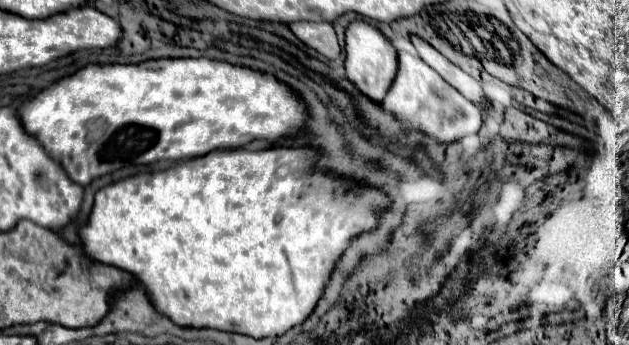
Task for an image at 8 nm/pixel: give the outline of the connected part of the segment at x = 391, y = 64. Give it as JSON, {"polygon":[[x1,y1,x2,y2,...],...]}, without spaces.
{"polygon":[[357,19,353,21,349,27,347,27,347,59,345,59,345,71,347,71,347,77,357,83,357,87,369,95,371,99,375,101,381,101,393,79,397,77,397,49,393,47,393,43,369,21,363,21,363,19]]}

